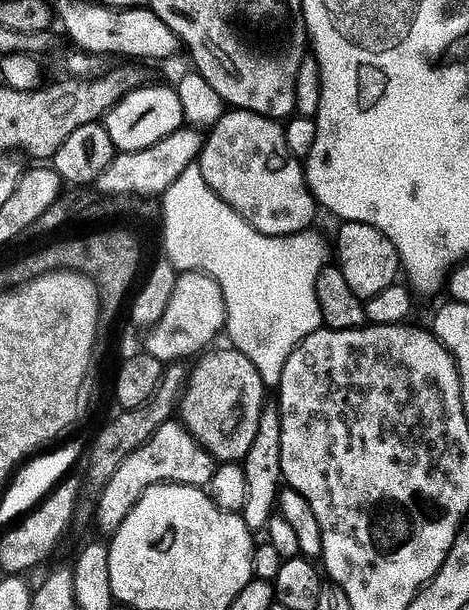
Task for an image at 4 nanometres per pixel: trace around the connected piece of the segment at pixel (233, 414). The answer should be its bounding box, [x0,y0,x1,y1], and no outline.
[179,348,267,463]

